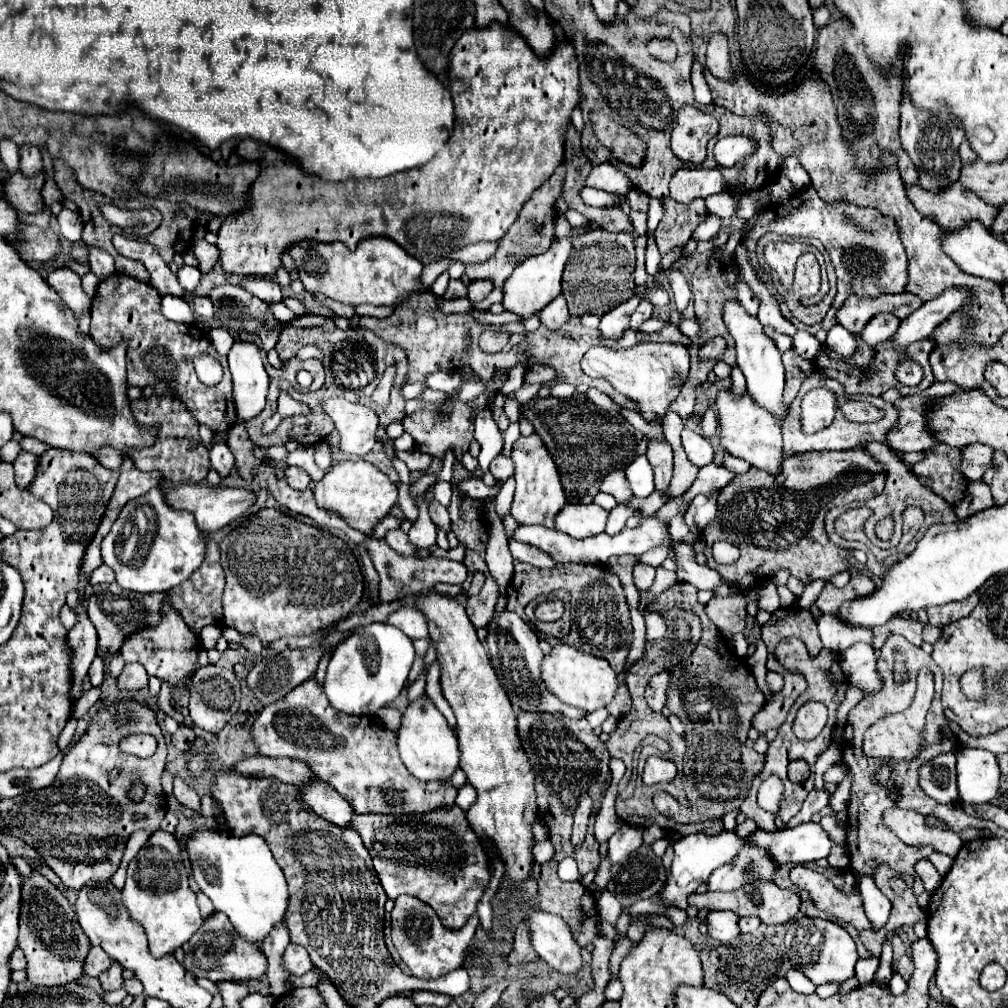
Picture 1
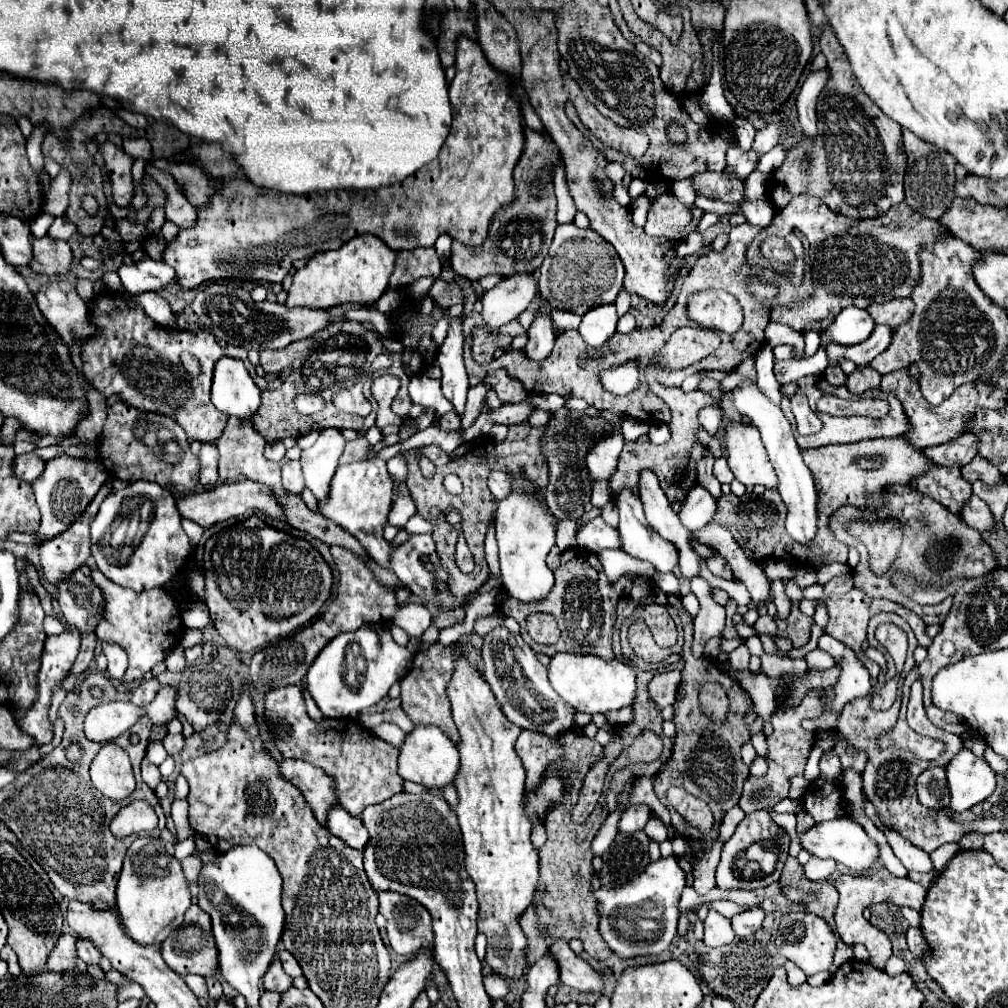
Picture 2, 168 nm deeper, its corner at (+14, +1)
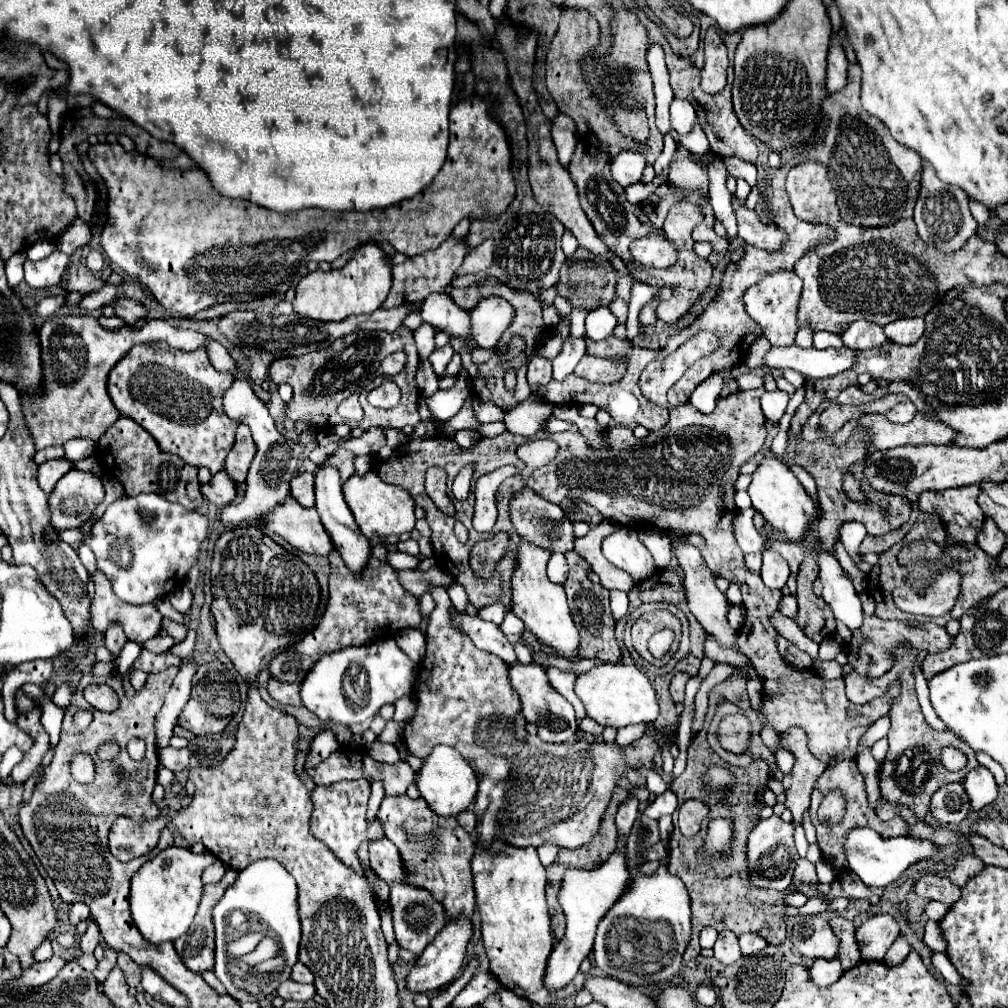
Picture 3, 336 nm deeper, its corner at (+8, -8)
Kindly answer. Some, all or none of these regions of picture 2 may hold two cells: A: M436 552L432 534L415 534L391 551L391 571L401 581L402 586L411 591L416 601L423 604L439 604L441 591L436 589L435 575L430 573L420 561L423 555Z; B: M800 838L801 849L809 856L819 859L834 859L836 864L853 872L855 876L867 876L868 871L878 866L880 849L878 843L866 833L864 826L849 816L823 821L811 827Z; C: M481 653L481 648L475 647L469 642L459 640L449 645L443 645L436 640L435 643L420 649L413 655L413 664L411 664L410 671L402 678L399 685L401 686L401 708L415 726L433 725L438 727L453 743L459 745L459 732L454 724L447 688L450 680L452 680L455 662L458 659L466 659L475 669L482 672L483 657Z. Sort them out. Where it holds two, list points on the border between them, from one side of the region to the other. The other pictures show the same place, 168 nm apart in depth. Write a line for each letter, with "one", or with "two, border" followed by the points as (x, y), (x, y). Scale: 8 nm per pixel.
A: one
B: one
C: one

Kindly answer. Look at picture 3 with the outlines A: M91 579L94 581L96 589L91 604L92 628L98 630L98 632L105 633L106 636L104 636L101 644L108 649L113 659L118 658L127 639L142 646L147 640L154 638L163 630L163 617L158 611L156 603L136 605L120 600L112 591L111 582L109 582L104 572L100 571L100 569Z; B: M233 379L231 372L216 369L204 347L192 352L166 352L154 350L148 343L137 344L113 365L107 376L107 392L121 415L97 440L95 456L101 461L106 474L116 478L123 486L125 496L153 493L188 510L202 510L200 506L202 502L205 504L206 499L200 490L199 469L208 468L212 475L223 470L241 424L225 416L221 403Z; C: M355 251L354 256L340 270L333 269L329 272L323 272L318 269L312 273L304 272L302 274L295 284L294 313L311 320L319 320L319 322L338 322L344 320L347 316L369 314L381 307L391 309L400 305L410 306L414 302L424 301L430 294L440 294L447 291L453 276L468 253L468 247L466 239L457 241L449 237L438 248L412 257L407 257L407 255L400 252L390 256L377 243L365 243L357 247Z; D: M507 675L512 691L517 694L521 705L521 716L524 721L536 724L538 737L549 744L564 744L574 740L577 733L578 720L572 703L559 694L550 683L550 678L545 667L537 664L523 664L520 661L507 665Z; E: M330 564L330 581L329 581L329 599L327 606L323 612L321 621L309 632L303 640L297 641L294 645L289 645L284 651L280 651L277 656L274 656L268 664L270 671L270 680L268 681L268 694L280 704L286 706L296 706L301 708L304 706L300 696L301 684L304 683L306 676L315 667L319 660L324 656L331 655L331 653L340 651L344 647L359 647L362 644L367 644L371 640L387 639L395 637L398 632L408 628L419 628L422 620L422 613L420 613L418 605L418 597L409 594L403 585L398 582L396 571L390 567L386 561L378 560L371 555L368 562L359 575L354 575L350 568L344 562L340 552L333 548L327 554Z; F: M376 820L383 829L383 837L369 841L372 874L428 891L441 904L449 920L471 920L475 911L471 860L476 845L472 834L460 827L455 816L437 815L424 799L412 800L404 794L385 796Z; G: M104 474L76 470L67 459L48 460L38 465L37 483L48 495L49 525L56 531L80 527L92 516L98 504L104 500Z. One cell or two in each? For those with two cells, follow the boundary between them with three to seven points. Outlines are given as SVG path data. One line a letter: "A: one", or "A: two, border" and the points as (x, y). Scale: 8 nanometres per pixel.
A: two, border (105, 633), (114, 623), (117, 623), (127, 638)
B: two, border (121, 415), (131, 417), (139, 423), (155, 439), (161, 449), (174, 453), (198, 469)
C: two, border (406, 256), (402, 262), (391, 270), (390, 289), (381, 306)
D: one
E: two, border (271, 679), (274, 678), (281, 682), (300, 685)
F: two, border (383, 837), (388, 839), (399, 853), (400, 866), (403, 870), (403, 875), (399, 881)
G: two, border (72, 466), (54, 484), (49, 495)

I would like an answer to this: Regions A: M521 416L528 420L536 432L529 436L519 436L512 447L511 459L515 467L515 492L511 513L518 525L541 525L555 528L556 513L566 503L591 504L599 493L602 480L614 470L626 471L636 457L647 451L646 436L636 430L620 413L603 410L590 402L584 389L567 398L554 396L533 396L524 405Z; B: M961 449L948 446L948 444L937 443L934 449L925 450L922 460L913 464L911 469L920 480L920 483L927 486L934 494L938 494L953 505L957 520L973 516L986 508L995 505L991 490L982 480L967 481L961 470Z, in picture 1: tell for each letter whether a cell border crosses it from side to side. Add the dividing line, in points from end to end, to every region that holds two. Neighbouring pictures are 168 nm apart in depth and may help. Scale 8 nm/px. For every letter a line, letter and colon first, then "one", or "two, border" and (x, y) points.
A: two, border (536, 432), (553, 459), (567, 502)
B: two, border (967, 481), (963, 495), (952, 504)

